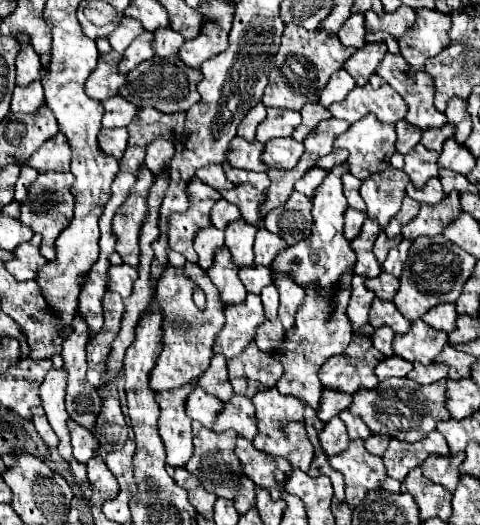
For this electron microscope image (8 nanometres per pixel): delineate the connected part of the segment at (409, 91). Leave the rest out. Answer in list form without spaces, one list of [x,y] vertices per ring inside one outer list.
[[[386,55],[380,63],[378,75],[384,77],[390,87],[406,101],[406,123],[420,129],[446,125],[446,115],[434,107],[432,79],[424,71],[412,69],[400,55]]]

